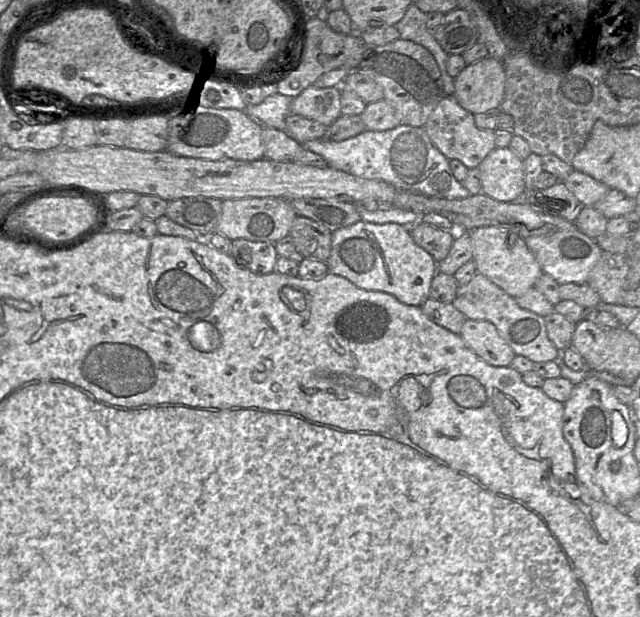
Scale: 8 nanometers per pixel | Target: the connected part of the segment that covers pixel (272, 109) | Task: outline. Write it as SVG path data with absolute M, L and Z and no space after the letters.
M270 93L261 103L248 104L245 112L262 126L286 131L285 120L291 114L291 102L291 97Z

